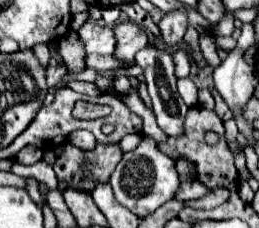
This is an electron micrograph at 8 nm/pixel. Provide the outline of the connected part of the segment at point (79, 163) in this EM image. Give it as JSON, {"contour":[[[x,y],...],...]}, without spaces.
{"contour":[[[65,143],[63,155],[55,161],[53,169],[59,179],[59,191],[69,187],[91,193],[99,183],[107,183],[111,171],[121,161],[119,145],[97,145],[93,151],[81,151]]]}

